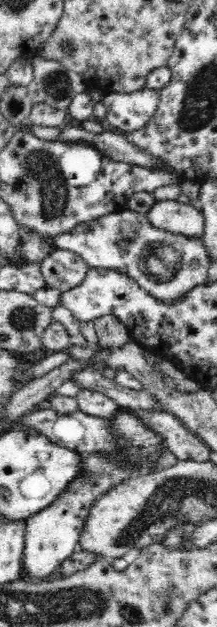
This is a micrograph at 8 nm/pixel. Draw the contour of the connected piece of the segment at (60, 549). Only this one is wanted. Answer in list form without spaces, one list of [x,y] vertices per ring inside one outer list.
[[[80,453],[80,457],[82,458],[83,467],[85,467],[85,470],[83,470],[83,476],[77,480],[75,483],[71,483],[70,487],[68,488],[68,491],[66,493],[63,493],[59,499],[57,499],[51,506],[48,506],[45,508],[45,510],[41,510],[40,513],[33,514],[33,516],[30,516],[26,520],[26,527],[25,527],[25,548],[24,548],[24,556],[22,560],[22,568],[28,574],[31,576],[31,578],[37,578],[39,581],[49,581],[49,578],[53,576],[53,574],[57,574],[57,570],[60,569],[60,566],[62,565],[62,562],[65,559],[68,559],[76,550],[77,550],[77,542],[79,540],[79,534],[81,534],[81,526],[85,524],[85,518],[89,516],[89,506],[97,500],[101,496],[101,494],[105,494],[108,490],[111,490],[116,484],[120,484],[121,482],[124,482],[126,479],[129,479],[132,475],[137,474],[143,474],[143,473],[134,473],[134,470],[126,470],[122,464],[119,463],[119,460],[123,460],[123,455],[117,455],[116,457],[113,457],[113,455],[109,455],[108,457],[105,457],[103,455],[102,457],[99,457],[99,455],[95,455],[93,453]]]

